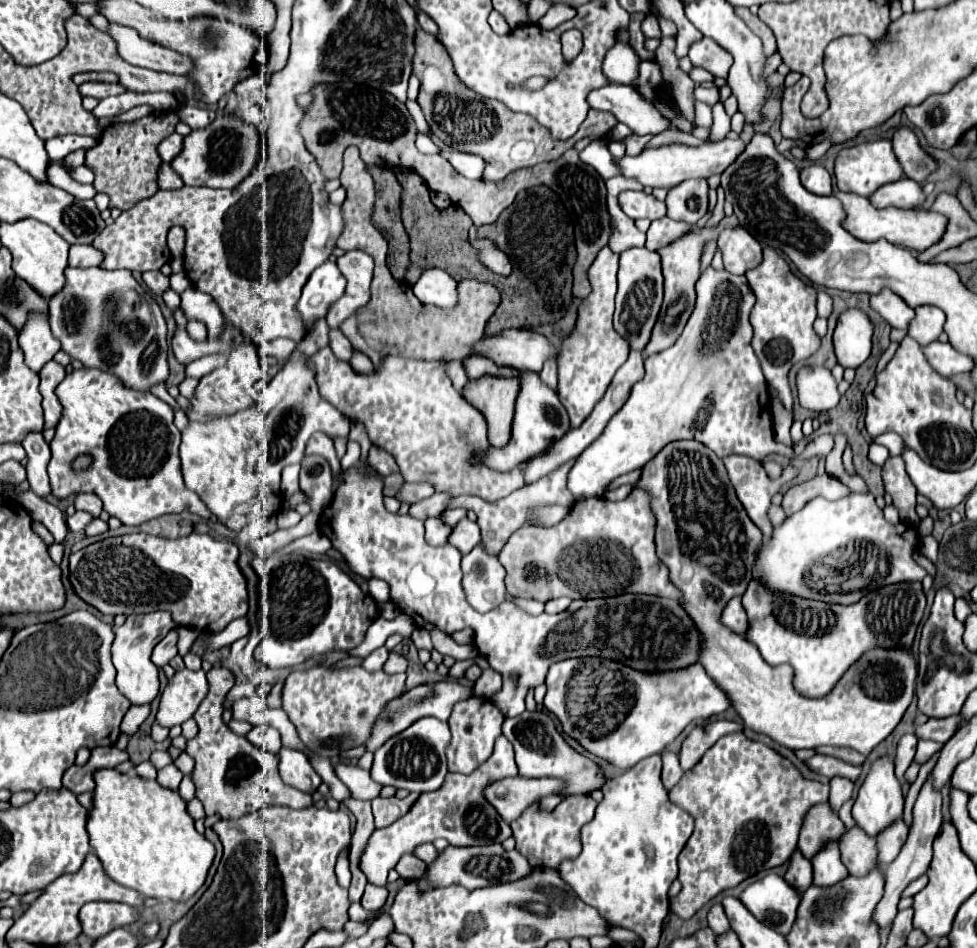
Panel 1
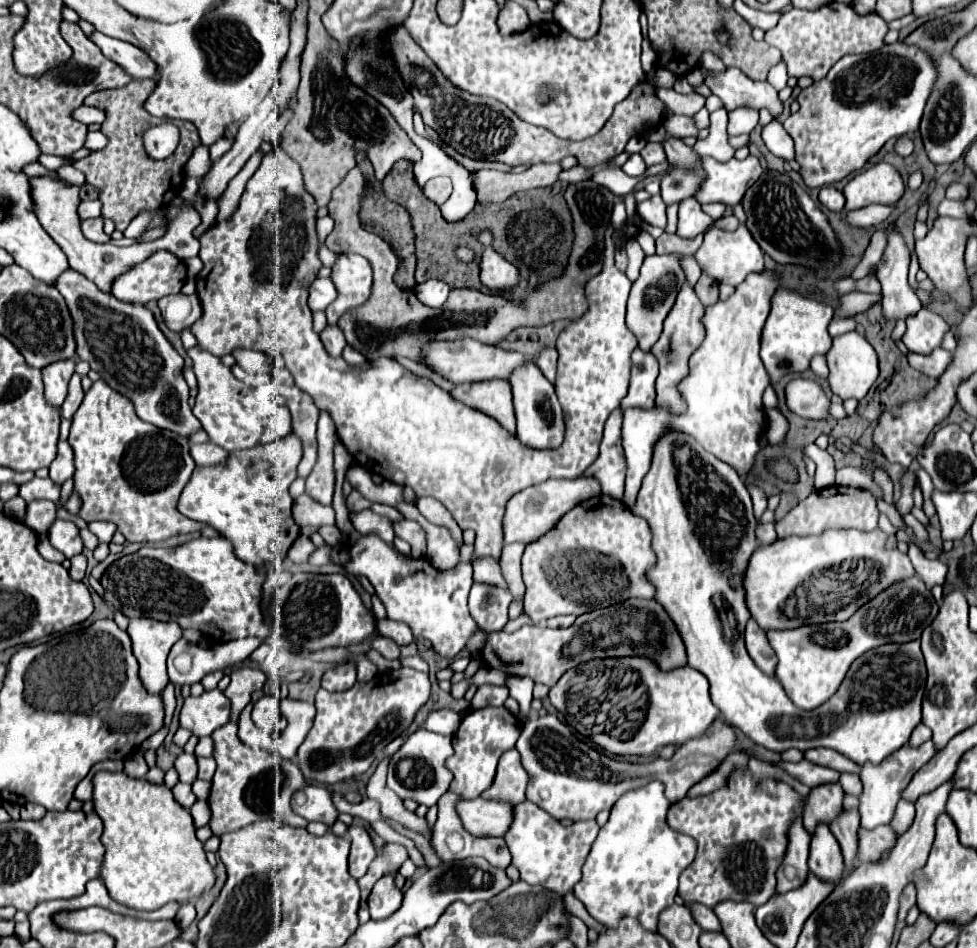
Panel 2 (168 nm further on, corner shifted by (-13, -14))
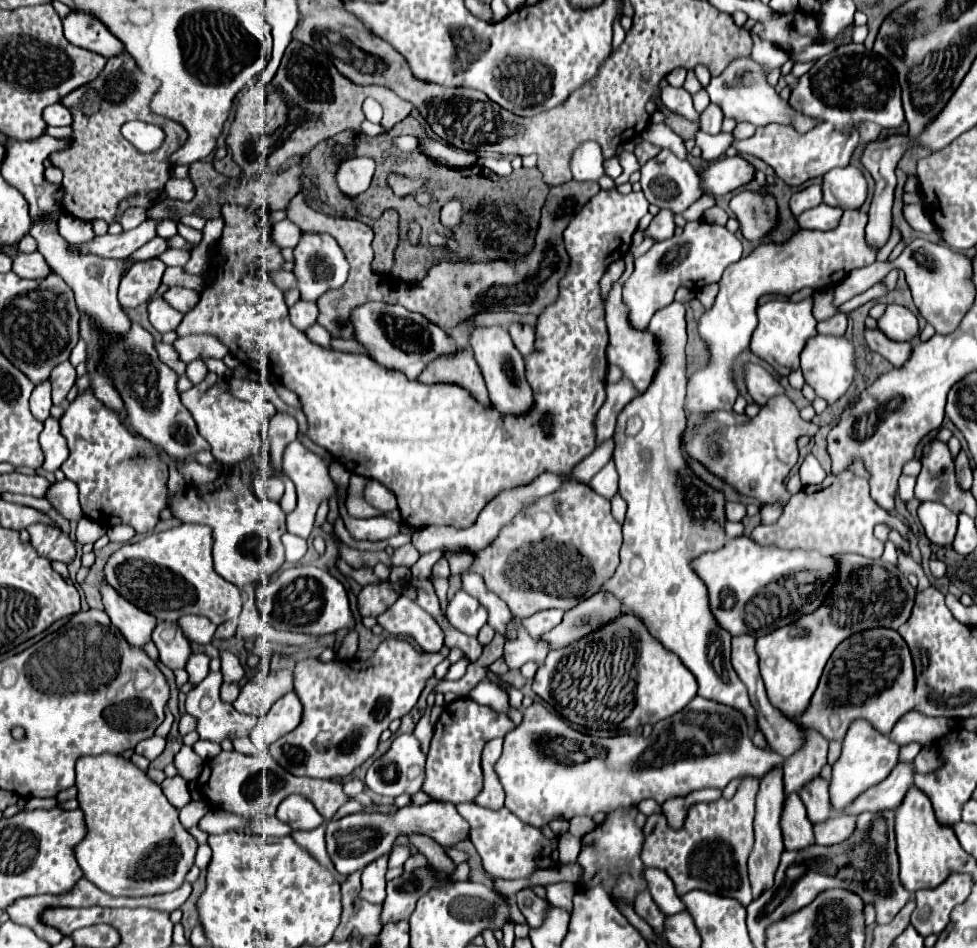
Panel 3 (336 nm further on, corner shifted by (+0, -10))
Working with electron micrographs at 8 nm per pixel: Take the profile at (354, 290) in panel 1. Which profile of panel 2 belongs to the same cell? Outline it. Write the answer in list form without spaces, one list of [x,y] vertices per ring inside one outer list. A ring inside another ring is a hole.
[[[337,253],[337,259],[331,267],[331,281],[339,291],[339,299],[327,305],[325,315],[329,325],[337,325],[345,311],[355,309],[369,299],[373,281],[369,261],[355,253]]]

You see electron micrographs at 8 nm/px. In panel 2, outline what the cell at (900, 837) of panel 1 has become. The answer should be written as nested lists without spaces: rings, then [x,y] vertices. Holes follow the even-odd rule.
[[[889,825],[875,827],[871,831],[859,827],[857,831],[857,861],[869,863],[877,861],[885,849],[895,843],[895,833]]]

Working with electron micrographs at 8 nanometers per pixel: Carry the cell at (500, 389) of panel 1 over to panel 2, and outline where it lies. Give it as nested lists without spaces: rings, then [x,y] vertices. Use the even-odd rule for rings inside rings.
[[[491,379],[479,383],[461,383],[449,391],[457,401],[467,403],[483,411],[489,417],[495,417],[509,433],[515,433],[515,411],[511,385],[505,379]]]

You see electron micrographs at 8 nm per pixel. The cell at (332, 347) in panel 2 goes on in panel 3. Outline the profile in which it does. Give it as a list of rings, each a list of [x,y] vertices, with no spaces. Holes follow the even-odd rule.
[[[298,301],[292,309],[290,309],[290,319],[292,325],[300,331],[306,331],[308,327],[312,327],[318,319],[318,307],[316,303],[306,303],[306,301]]]

